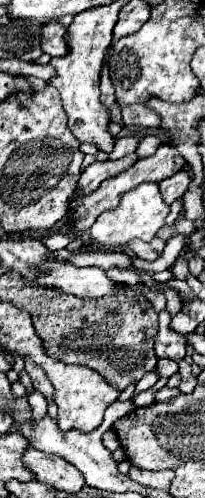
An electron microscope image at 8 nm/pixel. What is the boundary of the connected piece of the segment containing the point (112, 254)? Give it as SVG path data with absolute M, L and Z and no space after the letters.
M61 249L61 251L55 251L51 257L57 257L61 261L71 261L73 265L77 267L89 267L89 265L95 265L103 271L109 271L113 267L121 269L121 271L133 271L137 275L145 273L149 277L153 277L153 273L147 273L147 271L141 271L141 269L135 269L133 267L133 261L129 255L121 253L121 251L83 251L83 253L69 253L67 249Z

